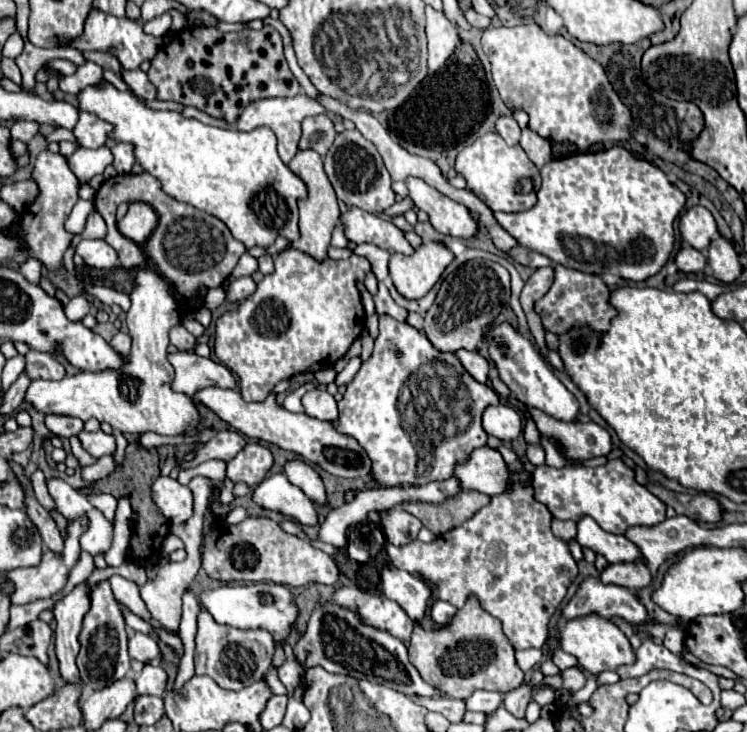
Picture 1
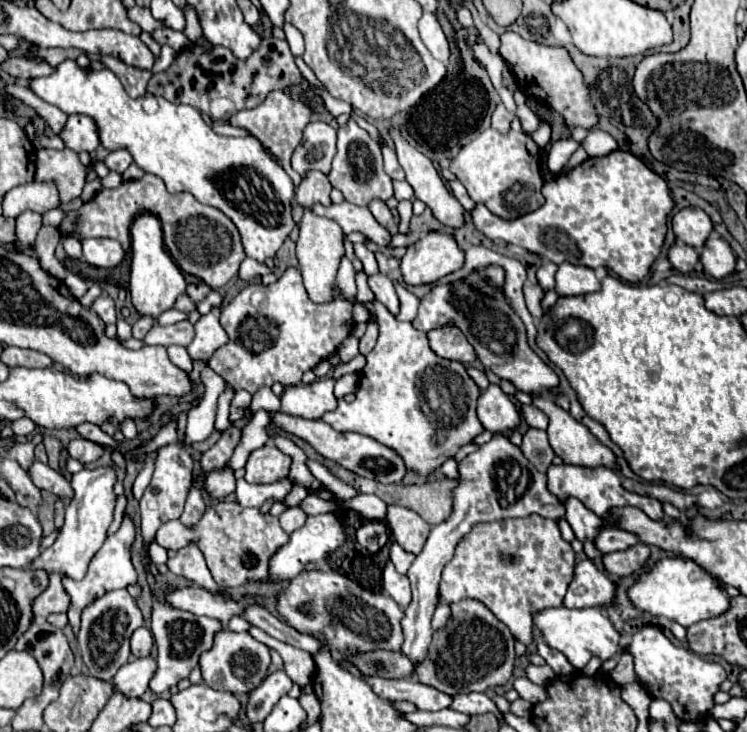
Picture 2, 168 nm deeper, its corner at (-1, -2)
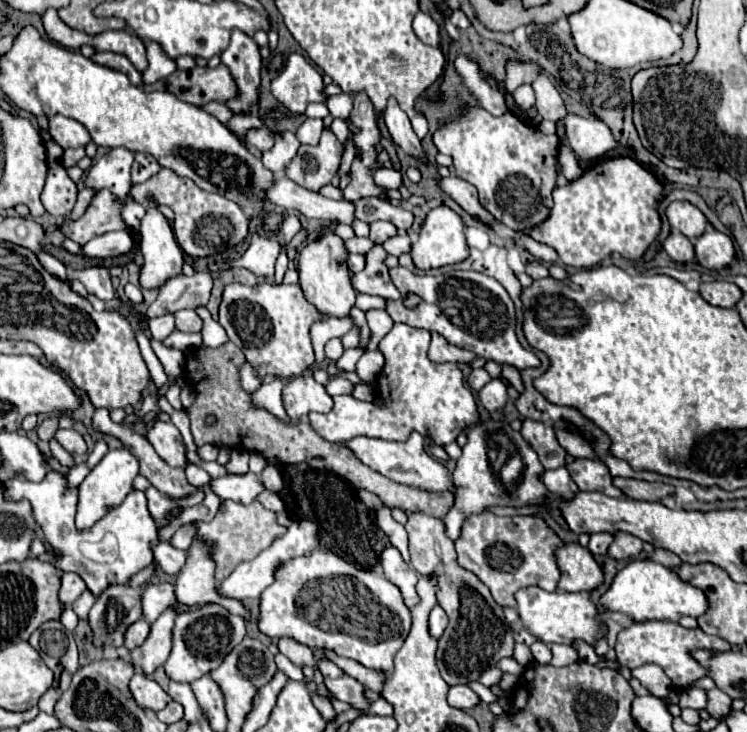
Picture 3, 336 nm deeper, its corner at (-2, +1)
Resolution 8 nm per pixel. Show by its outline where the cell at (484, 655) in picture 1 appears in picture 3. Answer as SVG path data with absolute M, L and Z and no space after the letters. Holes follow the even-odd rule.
M413 512L409 514L405 530L409 534L411 566L419 574L437 574L439 578L437 602L449 616L449 624L443 636L439 638L437 648L437 668L441 672L441 678L449 686L475 682L487 668L497 666L501 658L513 656L515 646L513 630L505 620L503 608L491 598L491 592L487 590L487 586L483 586L483 582L479 582L479 578L475 578L475 574L455 566L453 542L445 536L443 522L439 518L427 516L423 512Z

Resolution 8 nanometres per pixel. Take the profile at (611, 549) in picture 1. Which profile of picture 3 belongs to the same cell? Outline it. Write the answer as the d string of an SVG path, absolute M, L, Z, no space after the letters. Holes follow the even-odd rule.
M563 466L559 470L547 470L541 480L549 488L549 492L555 494L561 502L569 502L579 492L577 484L571 480L567 468L563 468Z

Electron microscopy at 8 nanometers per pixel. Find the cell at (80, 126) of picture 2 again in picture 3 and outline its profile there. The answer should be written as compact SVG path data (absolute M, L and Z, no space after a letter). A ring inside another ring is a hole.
M59 114L49 120L49 134L61 148L79 148L91 142L91 136L81 122Z

